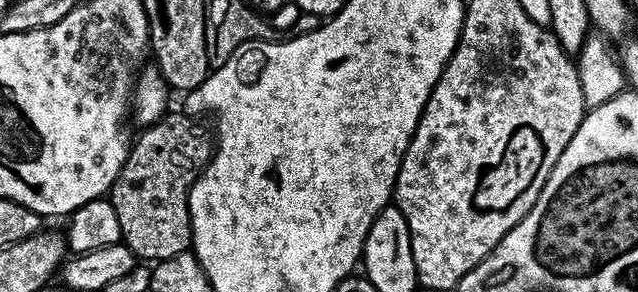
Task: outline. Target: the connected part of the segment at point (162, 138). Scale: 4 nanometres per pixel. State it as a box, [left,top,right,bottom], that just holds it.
[111,114,211,262]

